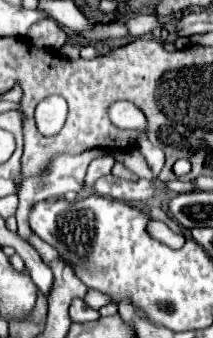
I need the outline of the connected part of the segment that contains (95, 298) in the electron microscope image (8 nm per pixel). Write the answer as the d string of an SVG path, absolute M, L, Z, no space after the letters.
M88 290L86 296L84 296L84 302L86 302L88 306L92 306L92 308L98 310L98 308L102 308L102 306L108 304L108 296L100 294L98 290Z

